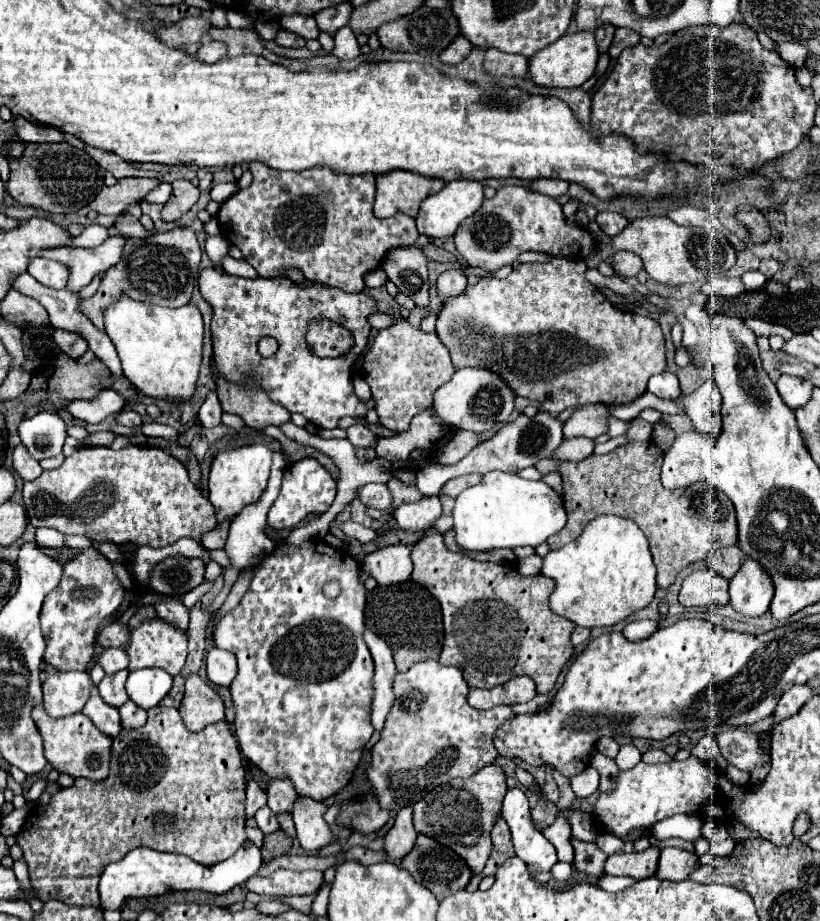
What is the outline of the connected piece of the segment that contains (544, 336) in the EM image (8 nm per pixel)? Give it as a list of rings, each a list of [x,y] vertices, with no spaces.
[[[552,258],[546,264],[520,264],[518,270],[512,270],[510,276],[506,278],[482,278],[476,286],[468,286],[460,296],[452,298],[450,302],[444,304],[440,310],[438,322],[436,322],[436,332],[442,340],[442,344],[450,350],[452,362],[456,368],[464,366],[488,366],[490,370],[502,374],[510,388],[518,396],[534,398],[542,402],[542,410],[550,414],[560,414],[562,410],[578,404],[590,404],[590,402],[602,402],[602,404],[628,404],[634,398],[642,396],[646,392],[646,382],[650,376],[660,374],[666,370],[666,354],[664,354],[664,336],[656,320],[632,312],[620,312],[616,310],[608,298],[586,280],[586,264],[582,260],[568,260],[568,258]]]

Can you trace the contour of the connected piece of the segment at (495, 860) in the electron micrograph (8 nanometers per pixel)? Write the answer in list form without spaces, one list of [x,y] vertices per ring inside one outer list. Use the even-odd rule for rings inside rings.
[[[500,814],[496,824],[494,824],[494,830],[492,830],[492,854],[484,866],[484,870],[480,874],[476,874],[470,884],[468,884],[468,890],[476,890],[480,880],[488,874],[496,874],[496,870],[510,858],[514,856],[514,846],[512,846],[512,836],[510,836],[510,828],[504,820],[504,816]]]

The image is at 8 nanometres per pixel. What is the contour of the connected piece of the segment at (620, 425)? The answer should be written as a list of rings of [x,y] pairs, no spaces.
[[[610,416],[608,418],[608,436],[610,438],[616,438],[616,436],[622,436],[624,432],[626,432],[626,426],[628,426],[628,422],[624,422],[624,420],[618,420],[618,418],[614,418],[614,416]]]

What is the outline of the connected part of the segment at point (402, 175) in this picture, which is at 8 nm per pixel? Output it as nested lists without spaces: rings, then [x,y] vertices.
[[[402,170],[376,176],[376,198],[374,216],[390,218],[396,212],[404,212],[412,218],[418,216],[420,204],[440,192],[444,186],[438,178],[424,178],[420,174],[408,174]]]

